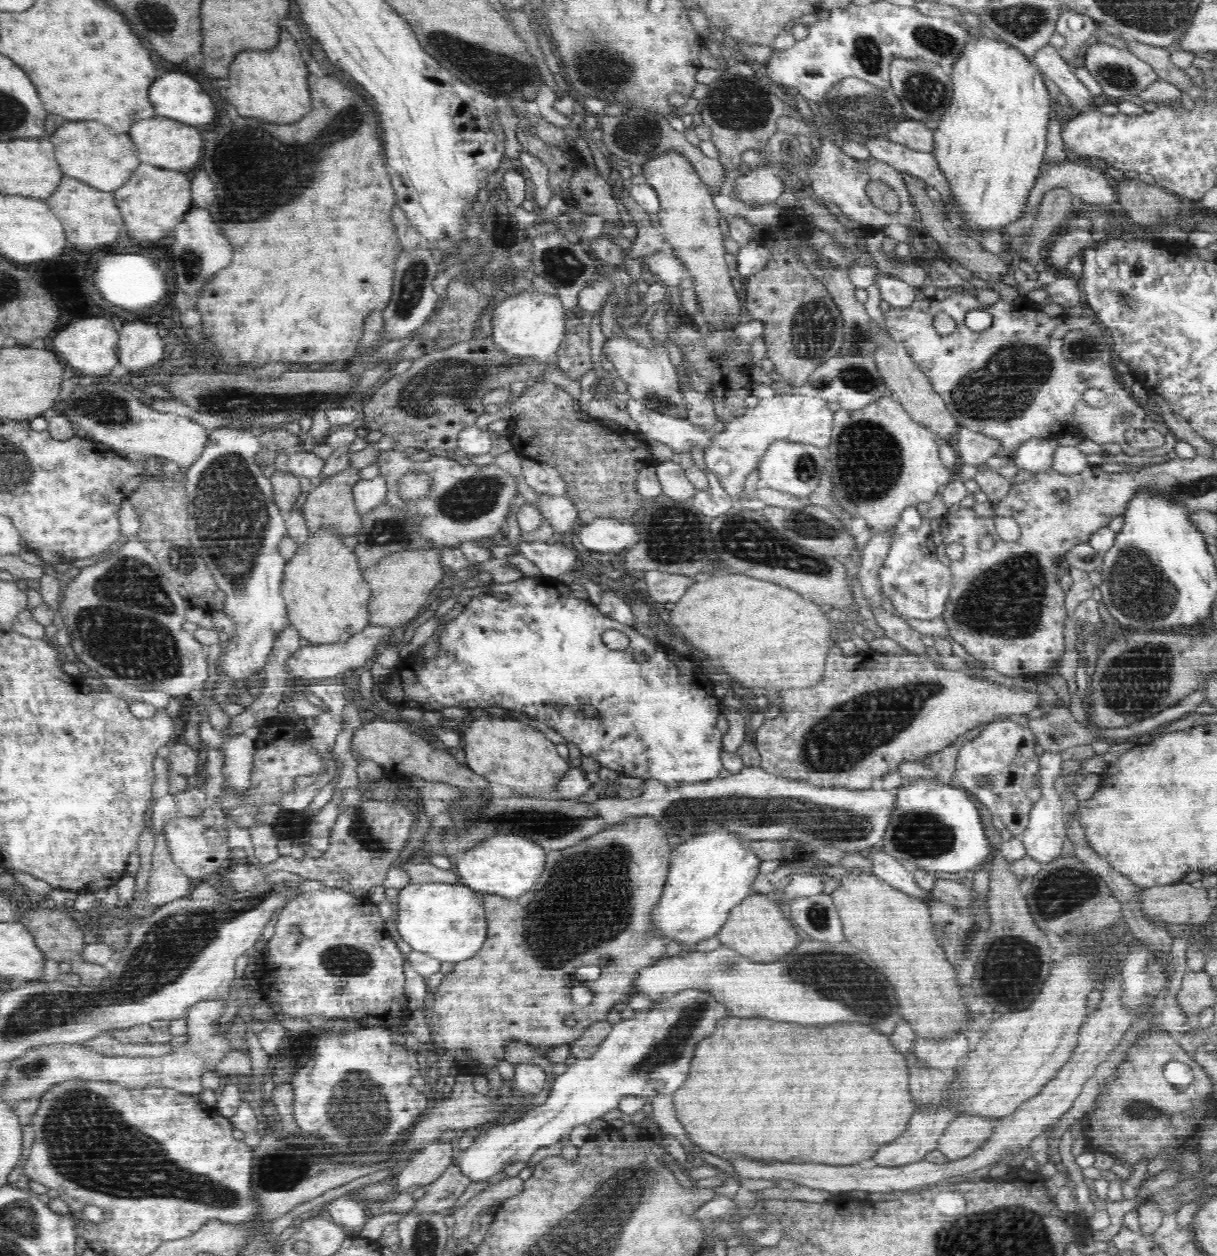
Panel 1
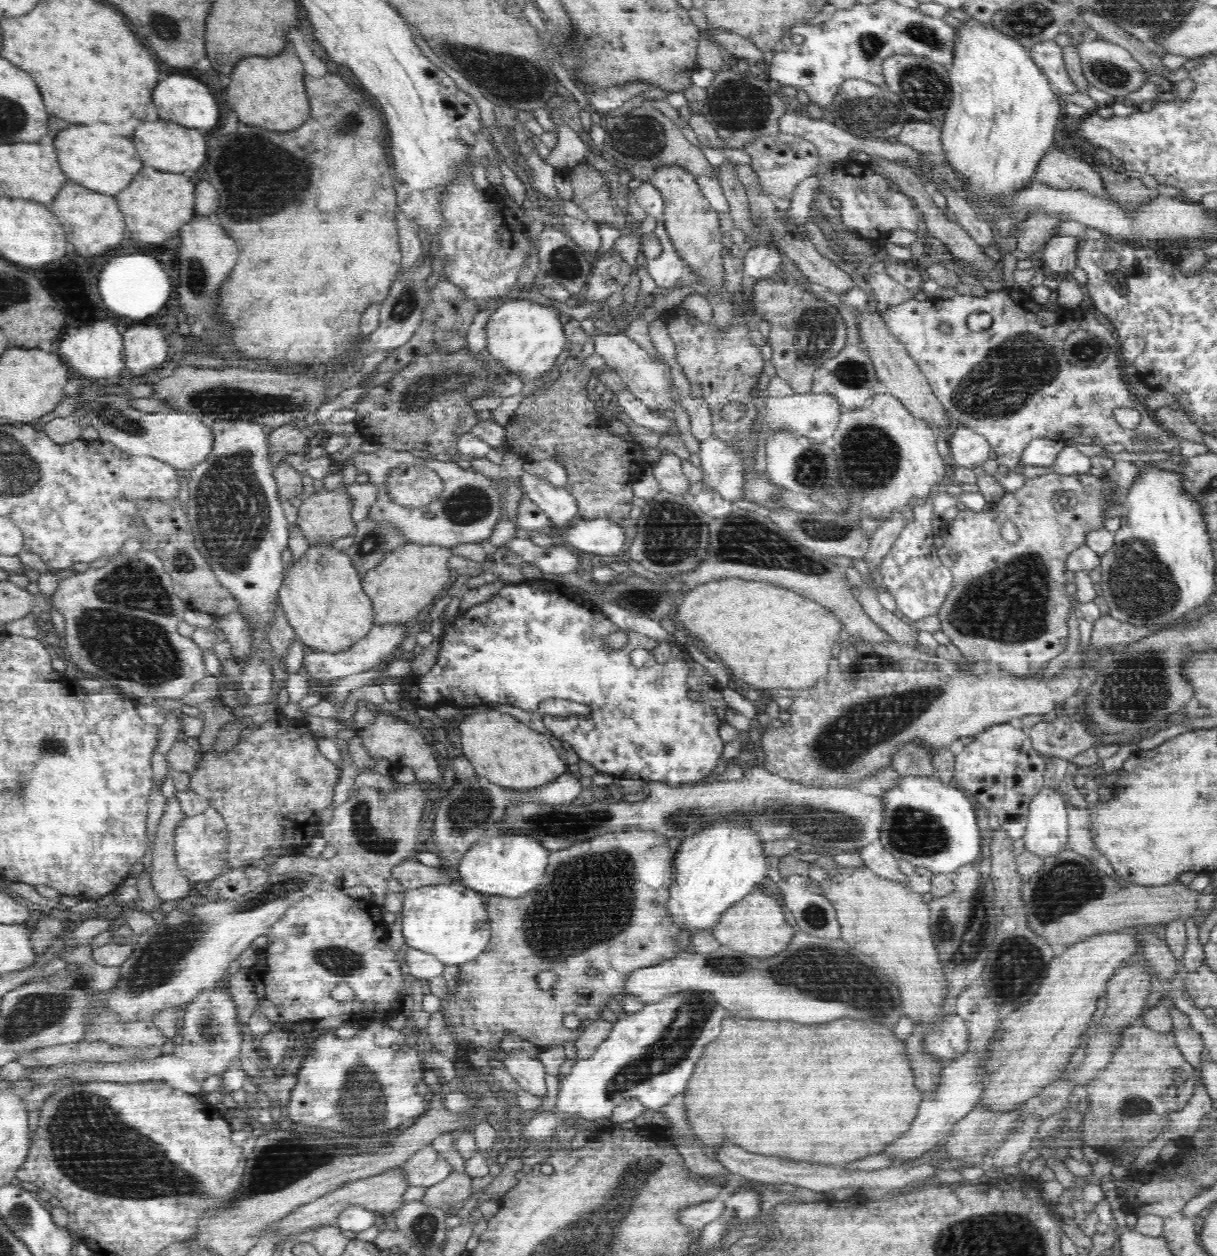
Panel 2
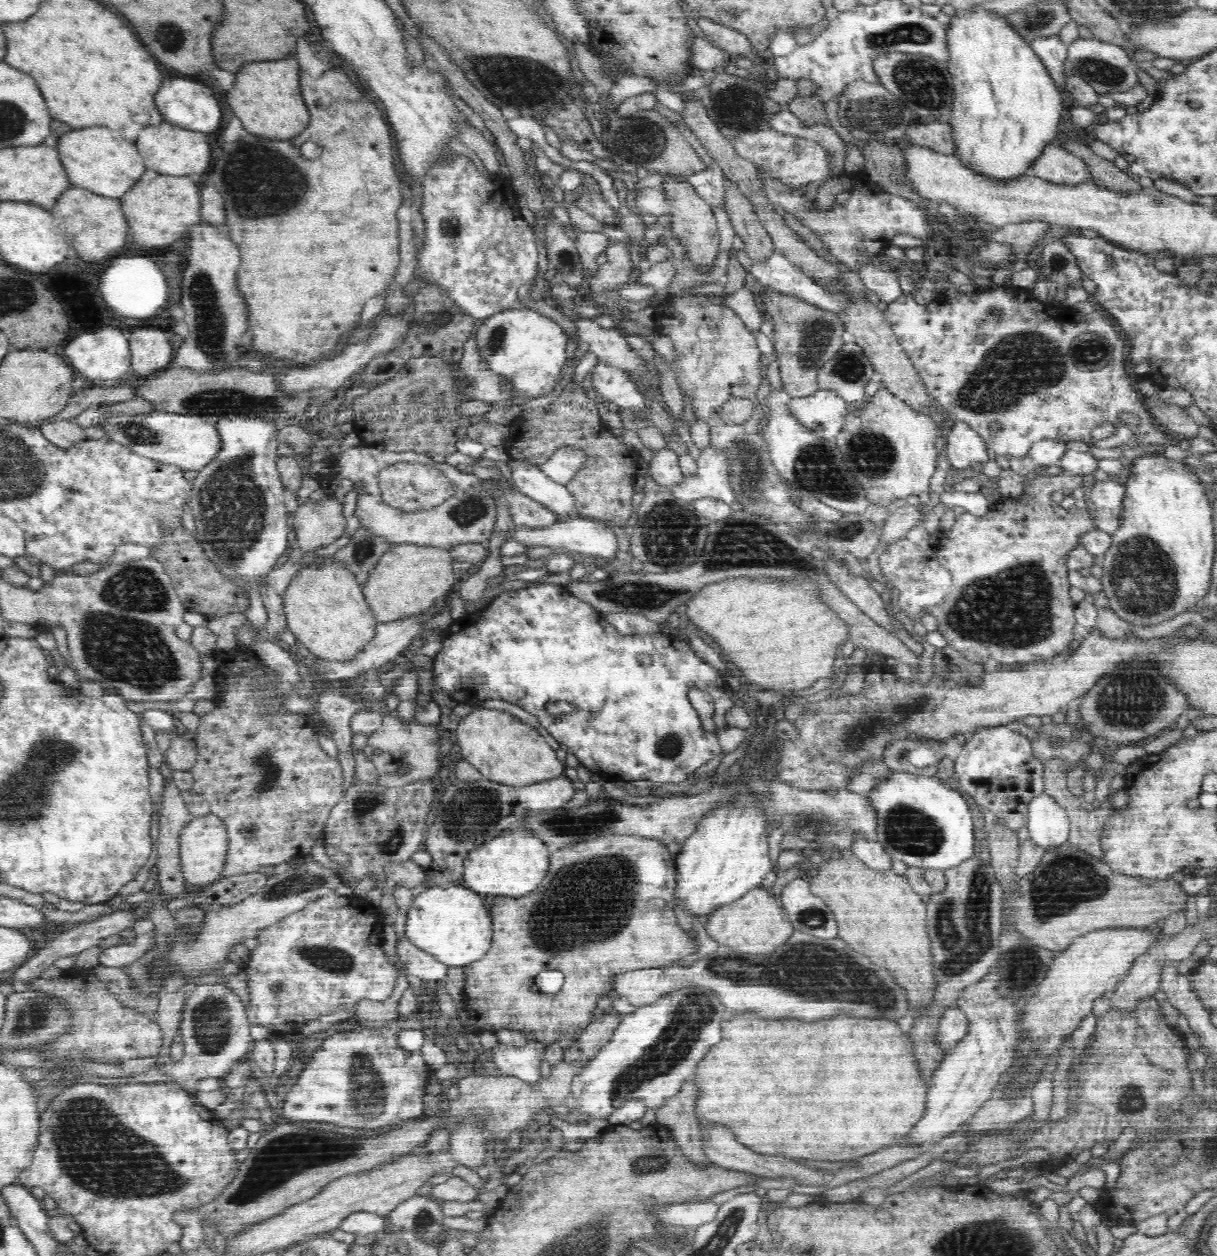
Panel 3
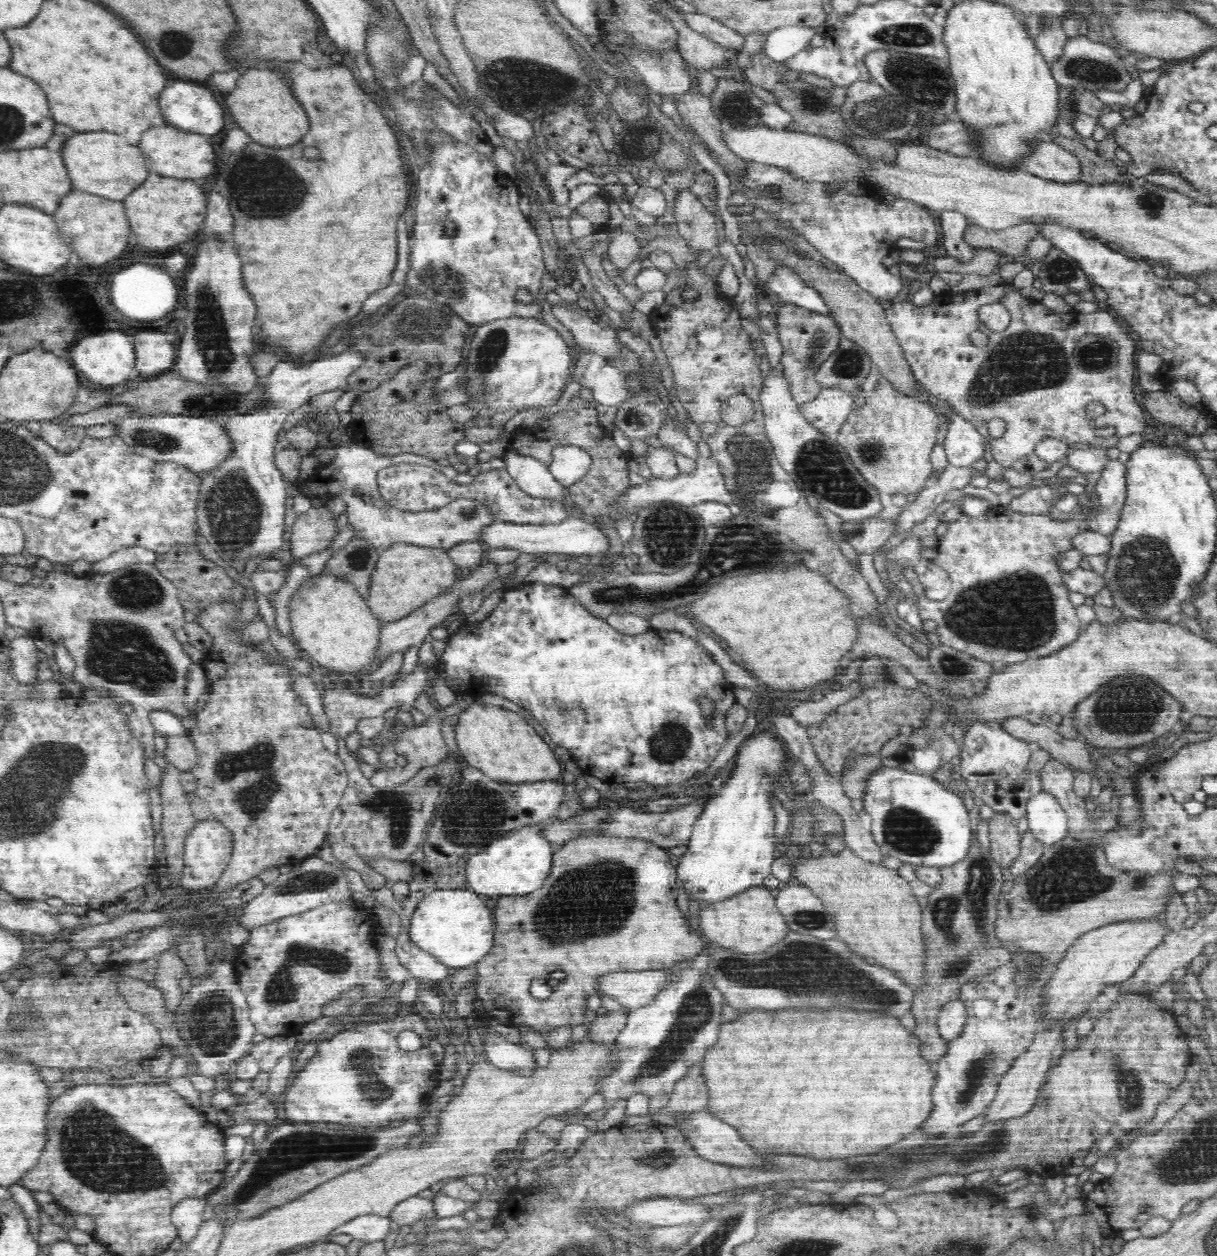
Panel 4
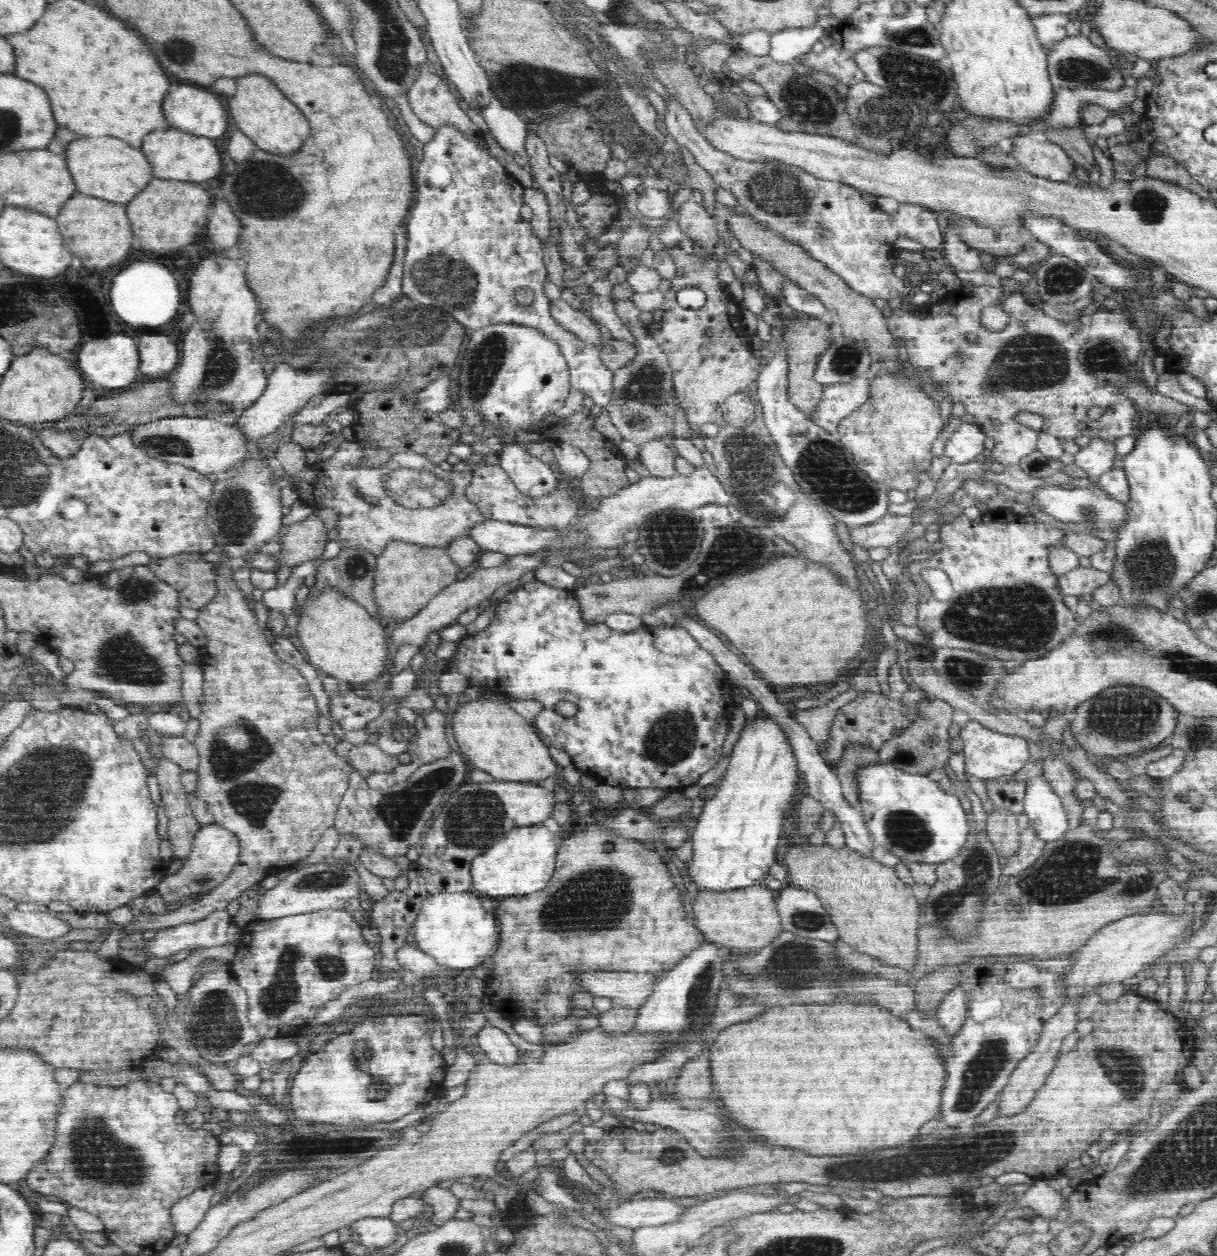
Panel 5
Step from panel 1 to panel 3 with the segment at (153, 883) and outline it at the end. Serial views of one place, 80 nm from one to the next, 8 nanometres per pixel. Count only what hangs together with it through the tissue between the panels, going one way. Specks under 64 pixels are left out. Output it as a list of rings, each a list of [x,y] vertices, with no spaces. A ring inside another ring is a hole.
[[[168,779],[163,786],[162,794],[162,808],[159,820],[158,836],[158,866],[160,866],[160,888],[164,892],[164,898],[172,899],[173,897],[181,897],[180,892],[184,890],[186,881],[182,872],[182,865],[180,860],[180,832],[185,824],[189,822],[194,816],[188,811],[186,802],[181,797],[183,791],[178,789],[178,785],[174,783],[174,779]]]

